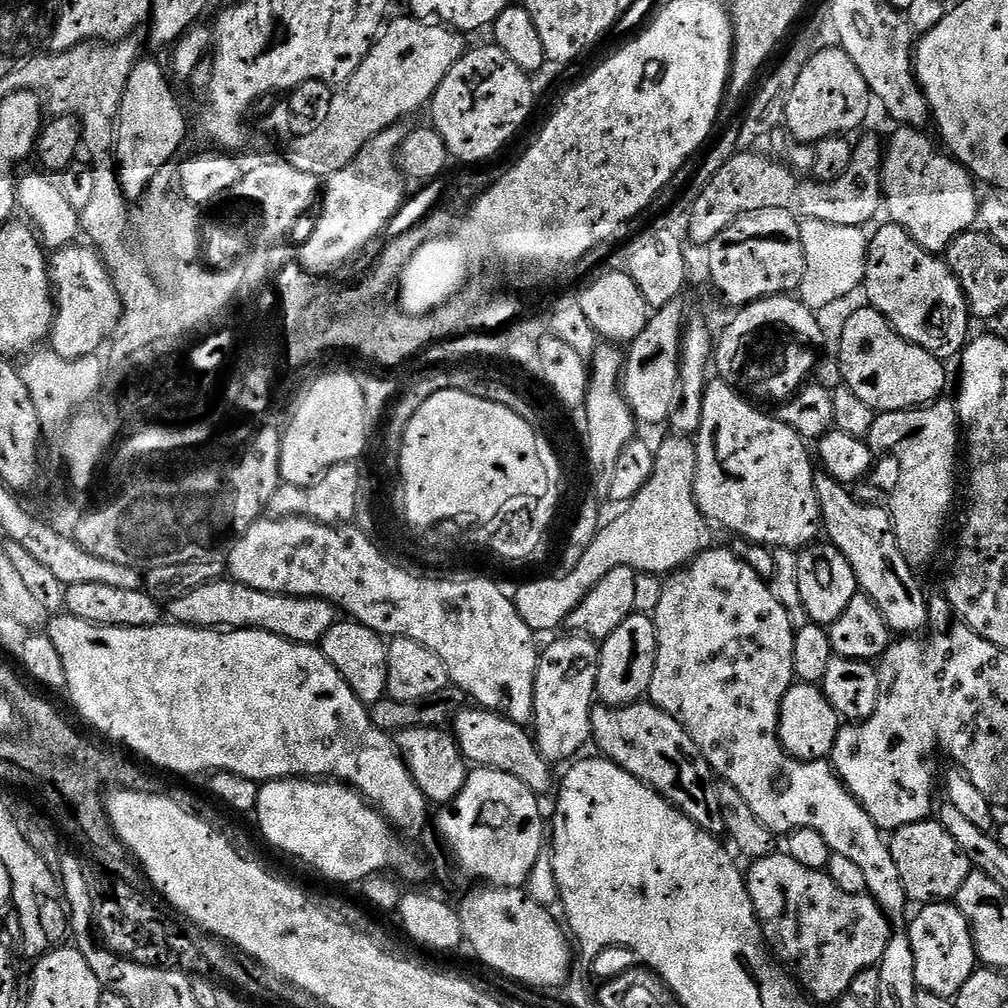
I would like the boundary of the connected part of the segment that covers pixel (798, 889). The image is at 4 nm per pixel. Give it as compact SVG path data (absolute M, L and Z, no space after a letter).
M787 854L763 856L751 861L747 866L748 893L756 917L760 919L764 941L767 942L772 955L781 965L786 966L797 985L809 997L817 996L822 1003L835 1005L840 997L851 989L854 978L858 978L862 970L879 965L882 954L886 954L888 939L894 929L871 896L846 894L846 890L838 890L838 886L834 886L827 871L810 870L810 866L794 862L794 858Z

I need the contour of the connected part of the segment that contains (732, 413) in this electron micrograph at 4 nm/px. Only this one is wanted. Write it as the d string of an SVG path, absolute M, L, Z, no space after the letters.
M726 382L709 383L704 390L704 401L702 402L702 422L700 429L694 433L694 443L696 446L696 481L694 482L694 494L696 495L696 504L700 508L705 520L712 524L721 524L726 526L729 533L740 536L745 536L748 540L753 540L756 544L769 544L769 549L775 550L777 548L794 548L801 549L815 541L816 528L818 532L818 525L821 523L820 519L820 503L816 497L816 477L817 473L812 472L812 464L814 468L814 460L808 457L809 445L806 443L804 437L799 436L790 426L786 426L775 415L767 416L764 412L759 412L755 403L749 402L745 397L741 396L739 392Z

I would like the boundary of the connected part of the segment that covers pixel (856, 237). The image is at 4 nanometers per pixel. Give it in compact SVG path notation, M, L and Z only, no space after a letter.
M800 220L802 250L806 254L806 270L798 289L798 297L815 313L830 302L863 285L868 261L869 233L854 226L834 226L830 222Z

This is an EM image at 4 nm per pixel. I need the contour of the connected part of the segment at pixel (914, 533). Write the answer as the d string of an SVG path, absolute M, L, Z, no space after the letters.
M941 398L903 412L881 412L875 419L872 429L866 433L874 457L870 484L888 499L886 507L892 516L894 534L903 556L911 566L922 568L938 550L944 527L948 524L948 515L952 512L952 499L956 496L956 451L962 448L962 429L956 405L951 399Z

